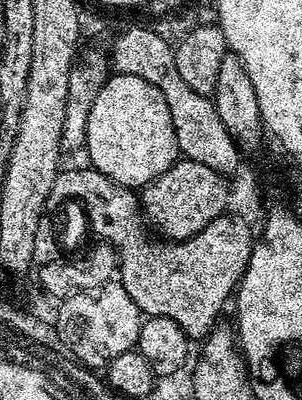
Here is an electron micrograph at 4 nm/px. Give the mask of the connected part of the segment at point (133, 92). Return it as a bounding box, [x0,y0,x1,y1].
[84,75,180,190]

